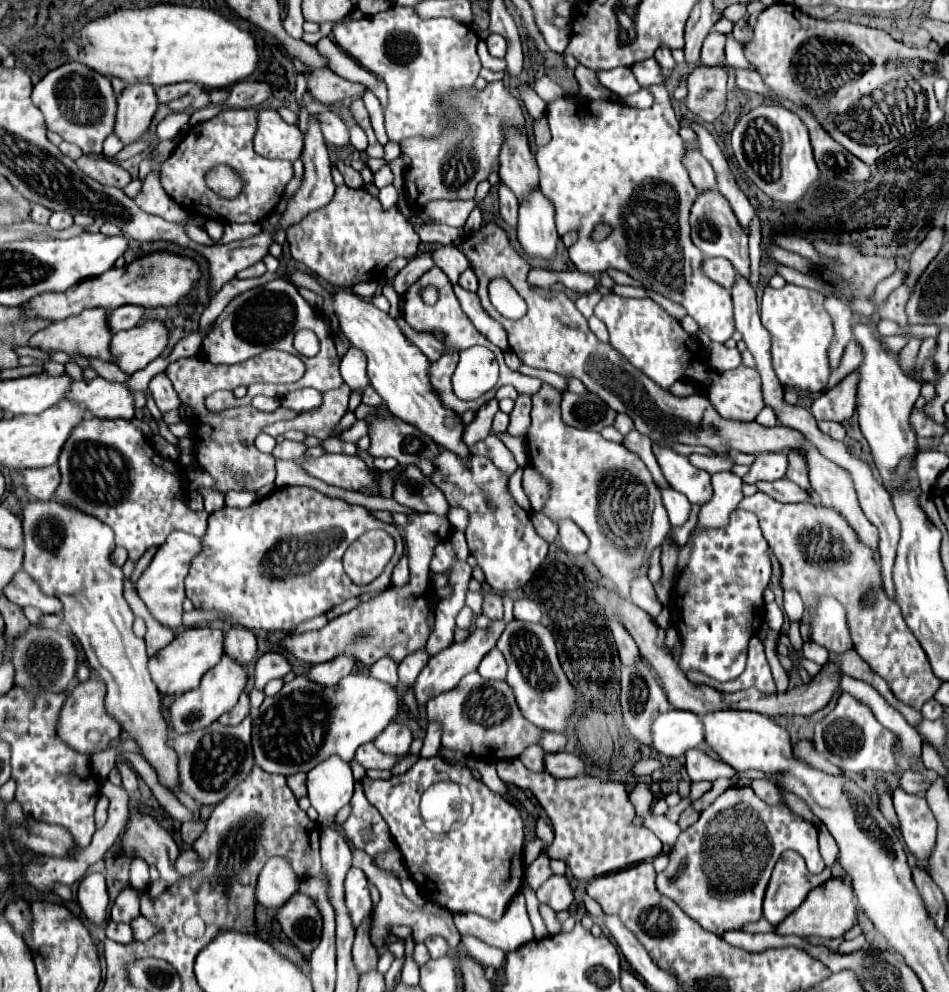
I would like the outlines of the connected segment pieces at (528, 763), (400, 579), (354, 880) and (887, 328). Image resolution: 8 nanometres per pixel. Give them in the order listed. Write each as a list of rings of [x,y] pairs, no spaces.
[[[532,744],[532,746],[528,746],[528,748],[520,754],[520,762],[522,762],[526,768],[534,770],[534,772],[542,772],[542,770],[544,770],[544,768],[542,768],[542,756],[544,756],[544,750],[542,750],[540,746]]]
[[[405,554],[395,566],[391,581],[395,586],[403,586],[408,583],[409,580],[409,566],[408,566],[408,557]]]
[[[350,868],[346,876],[346,906],[352,918],[354,928],[358,928],[372,910],[370,902],[370,892],[368,892],[368,880],[360,868]]]
[[[878,320],[876,332],[880,336],[894,336],[894,334],[898,334],[898,324],[896,322],[888,322],[888,320]]]

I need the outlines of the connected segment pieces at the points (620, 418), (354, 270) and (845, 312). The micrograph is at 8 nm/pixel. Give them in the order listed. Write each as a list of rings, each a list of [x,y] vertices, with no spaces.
[[[616,414],[616,420],[614,420],[614,424],[612,424],[620,434],[628,434],[632,428],[634,428],[634,424],[632,424],[632,418],[630,416],[626,416],[626,414]]]
[[[338,186],[326,206],[306,214],[286,234],[292,258],[306,264],[318,278],[340,288],[378,280],[388,262],[394,258],[414,258],[420,244],[418,234],[400,214],[398,204],[384,210],[378,198],[372,198],[364,188],[352,190],[348,186]]]
[[[826,298],[824,300],[824,308],[830,314],[832,324],[834,324],[834,344],[830,346],[830,364],[832,364],[832,368],[836,368],[838,362],[840,362],[840,356],[844,352],[844,346],[852,340],[850,338],[852,310],[848,306],[844,306],[836,298]]]

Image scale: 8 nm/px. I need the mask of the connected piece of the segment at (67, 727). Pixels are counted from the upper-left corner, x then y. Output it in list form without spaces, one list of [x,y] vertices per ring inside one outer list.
[[[92,676],[86,682],[80,682],[66,698],[66,704],[60,712],[58,734],[76,752],[92,752],[94,754],[94,752],[106,750],[110,746],[110,740],[116,740],[120,736],[120,722],[114,720],[106,712],[104,698],[106,698],[106,684],[98,676]]]

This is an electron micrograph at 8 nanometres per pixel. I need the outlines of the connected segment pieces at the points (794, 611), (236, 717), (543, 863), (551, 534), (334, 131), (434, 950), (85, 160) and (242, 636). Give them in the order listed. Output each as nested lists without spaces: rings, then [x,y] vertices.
[[[794,588],[784,590],[784,612],[788,614],[788,618],[790,618],[790,620],[800,622],[800,618],[802,618],[804,602],[802,602],[800,594],[798,594]]]
[[[244,692],[244,694],[240,694],[238,704],[236,704],[230,712],[222,714],[222,716],[218,718],[218,722],[226,724],[226,726],[234,726],[234,724],[240,724],[240,722],[246,718],[248,712],[250,712],[250,702],[248,702],[248,694]]]
[[[542,852],[542,854],[526,868],[526,882],[528,882],[528,886],[530,886],[532,890],[538,890],[540,884],[544,884],[544,882],[552,876],[548,864],[550,864],[550,858],[546,856],[546,852]]]
[[[533,512],[530,519],[540,537],[544,538],[549,544],[555,541],[558,536],[558,528],[547,516],[542,512]]]
[[[324,112],[324,114],[316,114],[314,116],[320,124],[322,136],[328,144],[334,144],[336,148],[342,148],[344,144],[348,144],[348,128],[344,126],[344,122],[334,114],[334,112]]]
[[[430,936],[430,938],[424,940],[424,944],[426,944],[426,948],[428,948],[428,952],[430,952],[430,956],[432,956],[434,960],[450,954],[448,942],[446,942],[444,938],[440,938],[440,936]]]
[[[82,156],[76,160],[76,164],[82,168],[82,172],[86,172],[86,176],[98,180],[104,186],[126,186],[130,182],[130,174],[118,166],[116,162],[108,162],[108,160],[92,160],[88,156]]]
[[[230,628],[230,630],[226,630],[224,642],[226,642],[226,646],[234,646],[234,650],[230,650],[226,654],[234,662],[238,662],[240,666],[250,664],[258,654],[256,636],[248,628]]]

